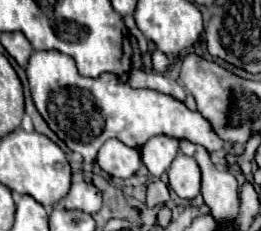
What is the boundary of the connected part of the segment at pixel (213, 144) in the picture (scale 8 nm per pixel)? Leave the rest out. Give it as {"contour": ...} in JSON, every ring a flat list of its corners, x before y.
{"contour":[[34,51,26,67,30,95,48,127,74,153,80,153,86,163,92,163,98,149,108,139,120,139,124,145,140,149,154,135,170,135,206,147,208,153,224,147,224,141,210,129,210,123,184,103,152,89,132,89,128,83,118,83,114,75,86,79,78,75,72,57,58,51]]}

